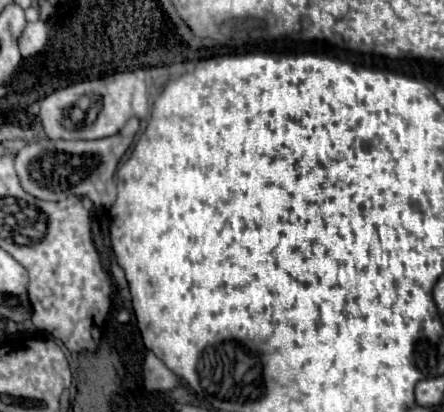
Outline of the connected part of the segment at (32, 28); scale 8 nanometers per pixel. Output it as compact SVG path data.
M42 20L28 22L22 36L20 36L20 40L18 40L18 50L20 50L24 60L32 60L44 50L46 42L48 42L46 24Z

